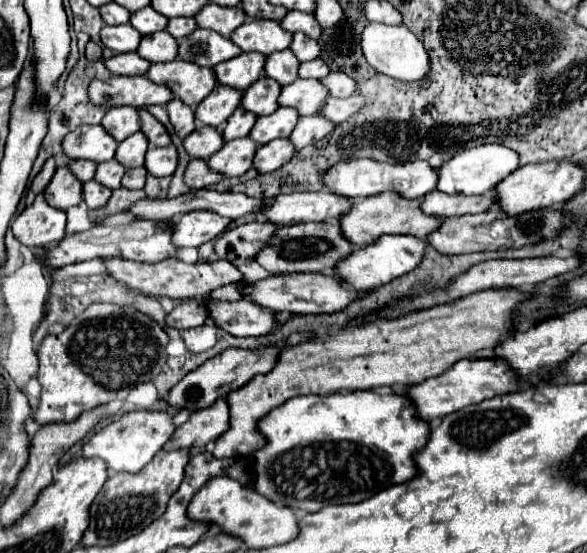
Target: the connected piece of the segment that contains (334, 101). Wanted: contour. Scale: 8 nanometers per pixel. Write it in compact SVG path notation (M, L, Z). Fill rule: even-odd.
M360 93L346 97L346 99L330 97L330 99L326 99L326 107L322 109L322 115L334 123L344 123L354 113L358 113L362 107L364 107L364 97Z

